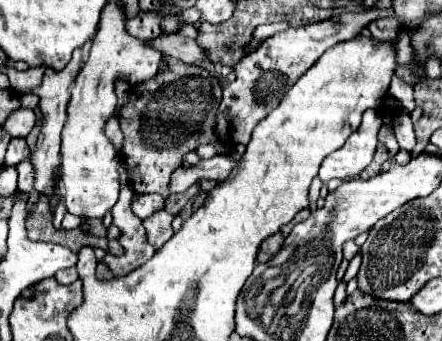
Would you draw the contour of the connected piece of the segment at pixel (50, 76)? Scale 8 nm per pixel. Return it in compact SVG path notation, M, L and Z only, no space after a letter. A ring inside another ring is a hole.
M76 49L72 53L70 63L62 71L46 67L42 85L32 91L40 97L40 111L42 111L40 135L38 135L38 141L36 141L36 151L32 155L32 163L34 163L34 169L36 169L34 189L38 193L46 195L46 197L54 195L54 177L56 177L56 171L58 171L58 165L60 165L60 133L62 133L62 127L66 123L66 107L70 103L70 85L74 83L74 77L80 71L80 61L82 61L82 49Z

